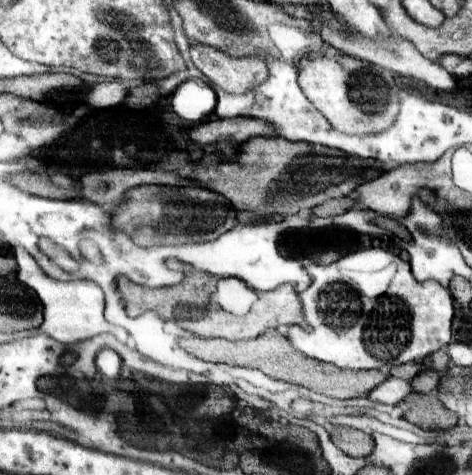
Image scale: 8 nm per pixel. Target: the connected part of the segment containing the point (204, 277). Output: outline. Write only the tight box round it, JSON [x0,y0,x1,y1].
[118,266,304,340]

